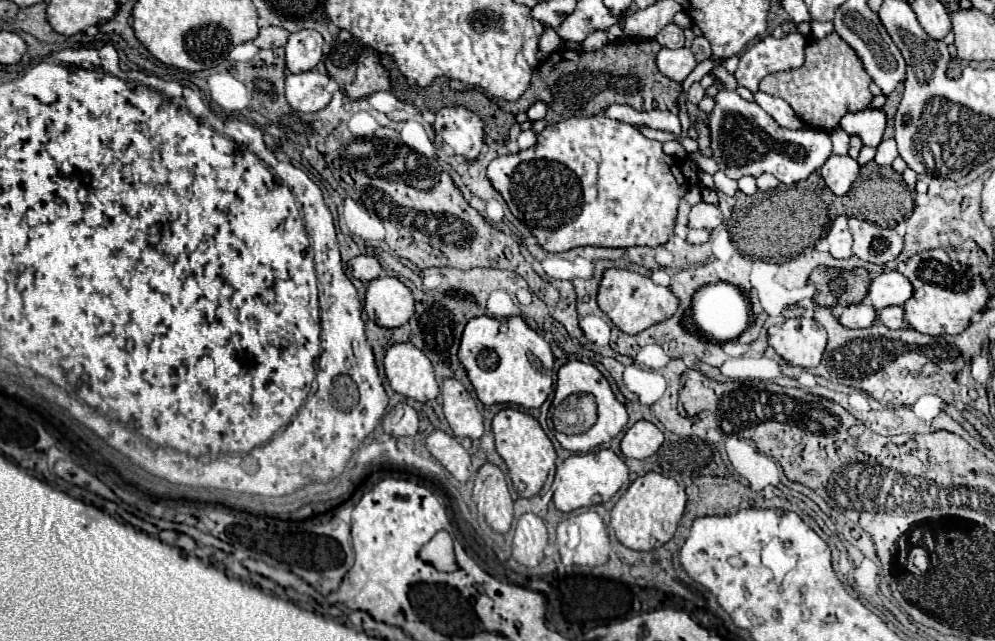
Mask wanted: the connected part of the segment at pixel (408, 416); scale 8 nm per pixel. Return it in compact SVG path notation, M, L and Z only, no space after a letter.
M408 404L402 406L402 418L394 426L386 426L386 432L392 436L414 436L418 432L418 414Z

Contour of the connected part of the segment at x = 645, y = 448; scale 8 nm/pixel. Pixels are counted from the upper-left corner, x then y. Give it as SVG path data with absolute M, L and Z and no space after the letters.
M638 420L622 438L620 448L626 458L644 460L652 456L664 442L664 434L648 420Z

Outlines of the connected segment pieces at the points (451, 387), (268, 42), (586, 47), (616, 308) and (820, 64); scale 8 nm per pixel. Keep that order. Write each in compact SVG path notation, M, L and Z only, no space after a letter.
M448 378L442 384L442 398L444 398L444 416L454 436L478 440L484 432L484 422L468 390L458 380Z
M266 26L266 28L260 28L258 36L252 40L258 48L278 48L278 46L284 46L286 44L286 38L290 36L288 30L284 28L278 28L278 26Z
M594 30L594 32L582 42L582 50L584 50L584 52L596 52L596 50L600 50L604 44L608 44L606 30Z
M620 268L604 270L598 286L596 302L600 310L626 334L638 334L644 328L658 324L670 318L678 308L678 298L674 298L674 294L670 294L668 288L654 284L648 276L630 270L620 270Z
M832 32L826 38L814 40L806 46L806 62L802 68L764 76L760 80L760 90L784 98L806 126L834 130L844 114L860 112L870 106L874 98L868 88L870 82L872 78L862 68L862 62L858 62L854 50L850 50L850 46L846 46L846 42Z

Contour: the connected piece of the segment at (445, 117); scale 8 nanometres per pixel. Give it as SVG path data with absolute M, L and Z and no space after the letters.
M464 106L440 108L436 112L434 132L452 148L468 160L476 160L484 146L484 122L478 114Z

